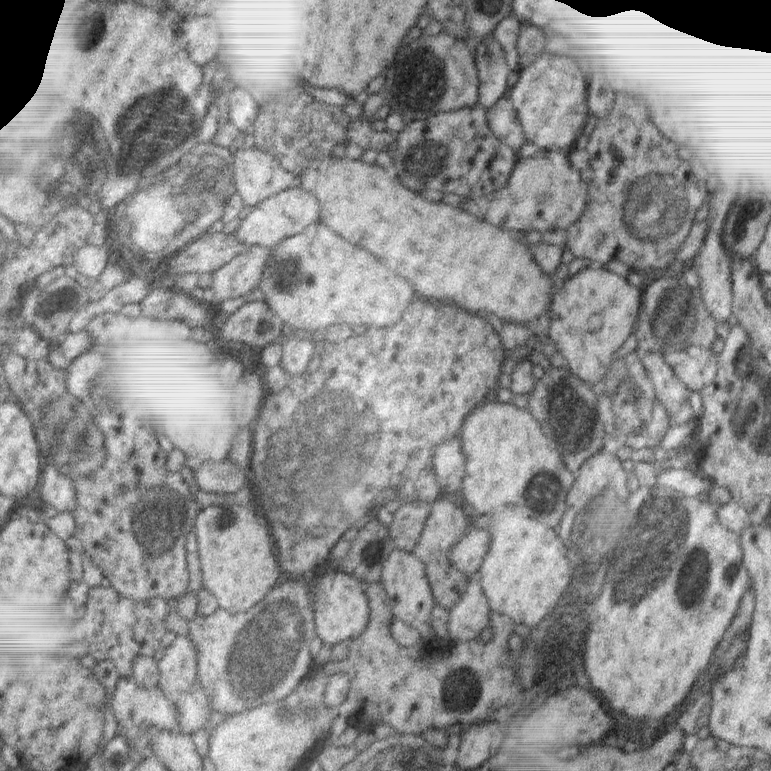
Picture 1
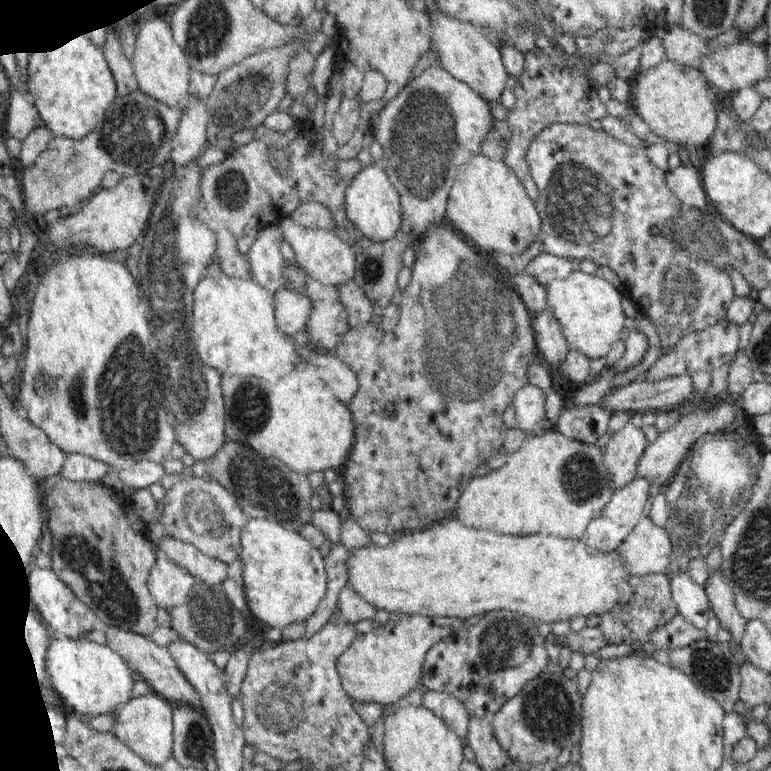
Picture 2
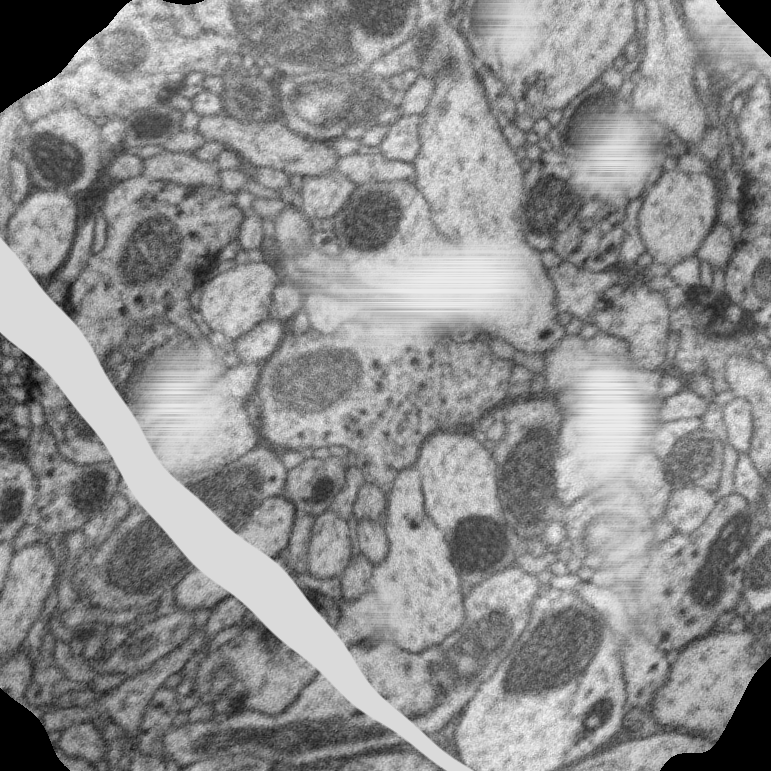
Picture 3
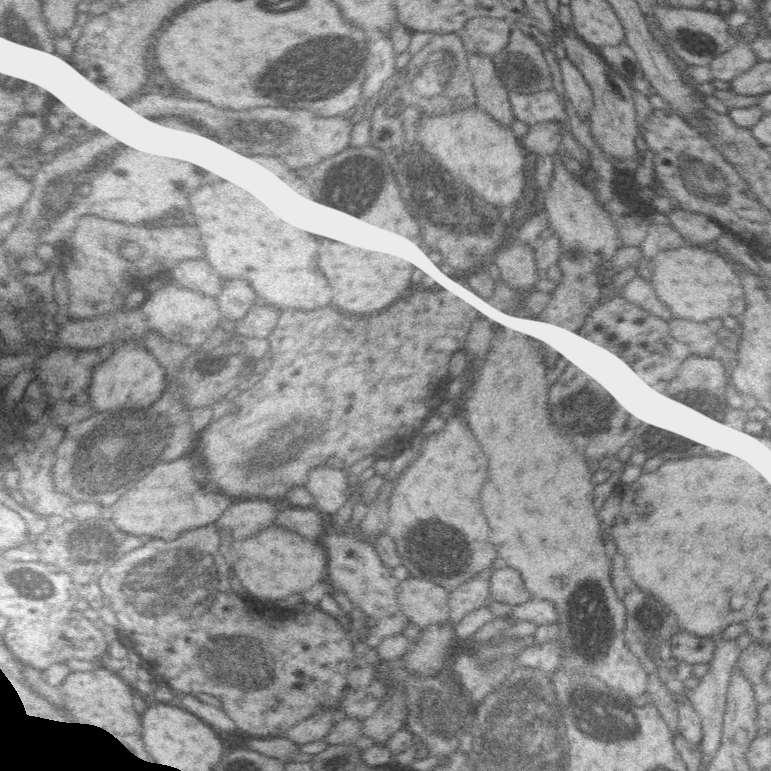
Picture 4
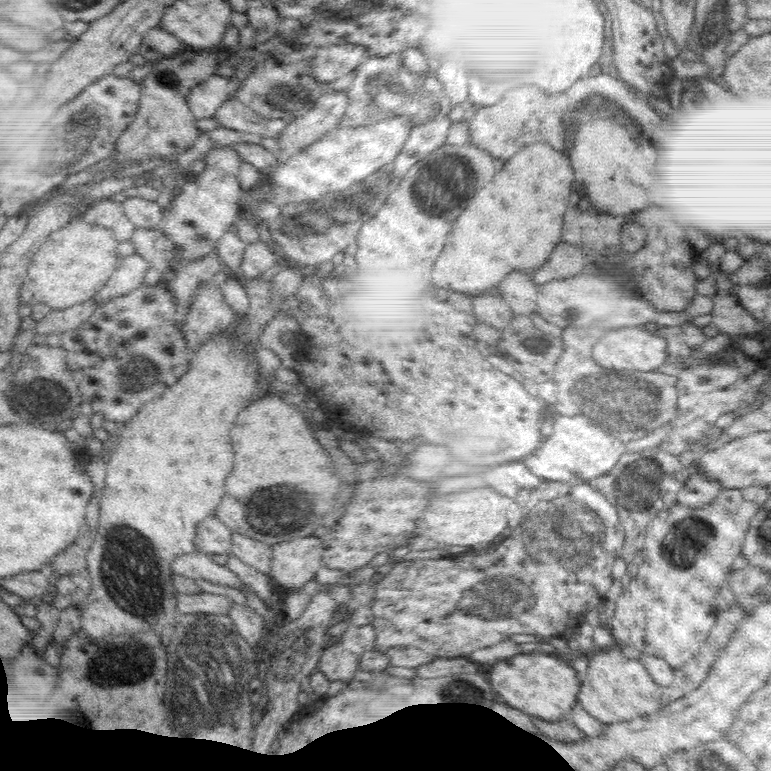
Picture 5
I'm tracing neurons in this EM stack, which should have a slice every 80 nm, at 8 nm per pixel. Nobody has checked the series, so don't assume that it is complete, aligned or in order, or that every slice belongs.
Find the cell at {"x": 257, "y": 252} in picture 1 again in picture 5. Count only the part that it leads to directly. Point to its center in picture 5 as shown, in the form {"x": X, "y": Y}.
{"x": 295, "y": 565}

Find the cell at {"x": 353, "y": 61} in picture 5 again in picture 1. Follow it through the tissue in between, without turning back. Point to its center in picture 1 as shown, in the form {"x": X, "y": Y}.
{"x": 695, "y": 367}

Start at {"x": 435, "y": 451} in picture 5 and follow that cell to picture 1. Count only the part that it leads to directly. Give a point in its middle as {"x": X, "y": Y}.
{"x": 296, "y": 353}

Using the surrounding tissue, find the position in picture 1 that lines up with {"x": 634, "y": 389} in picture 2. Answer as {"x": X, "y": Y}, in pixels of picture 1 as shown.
{"x": 194, "y": 328}

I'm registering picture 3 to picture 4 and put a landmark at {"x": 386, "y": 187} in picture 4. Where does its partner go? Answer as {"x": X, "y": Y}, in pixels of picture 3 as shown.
{"x": 496, "y": 513}

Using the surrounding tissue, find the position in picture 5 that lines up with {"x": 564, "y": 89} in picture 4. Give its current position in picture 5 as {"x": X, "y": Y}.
{"x": 226, "y": 100}

